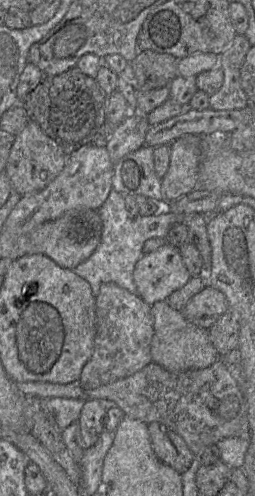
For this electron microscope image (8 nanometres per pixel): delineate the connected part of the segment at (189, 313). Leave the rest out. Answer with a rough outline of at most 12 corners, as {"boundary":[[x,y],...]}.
{"boundary":[[206,285],[181,313],[208,329],[227,311],[225,295]]}

